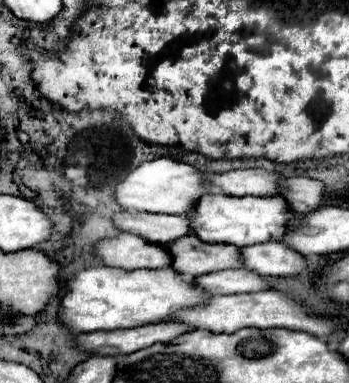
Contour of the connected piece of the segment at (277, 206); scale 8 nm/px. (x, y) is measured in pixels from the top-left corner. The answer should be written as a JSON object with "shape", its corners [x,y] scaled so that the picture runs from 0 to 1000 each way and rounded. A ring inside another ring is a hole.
{"shape":[[[593,504],[559,525],[559,546],[530,561],[547,572],[547,593],[576,629],[593,634],[662,634],[679,645],[805,629],[817,608],[817,577],[834,567],[805,514],[662,514],[639,504]]]}

